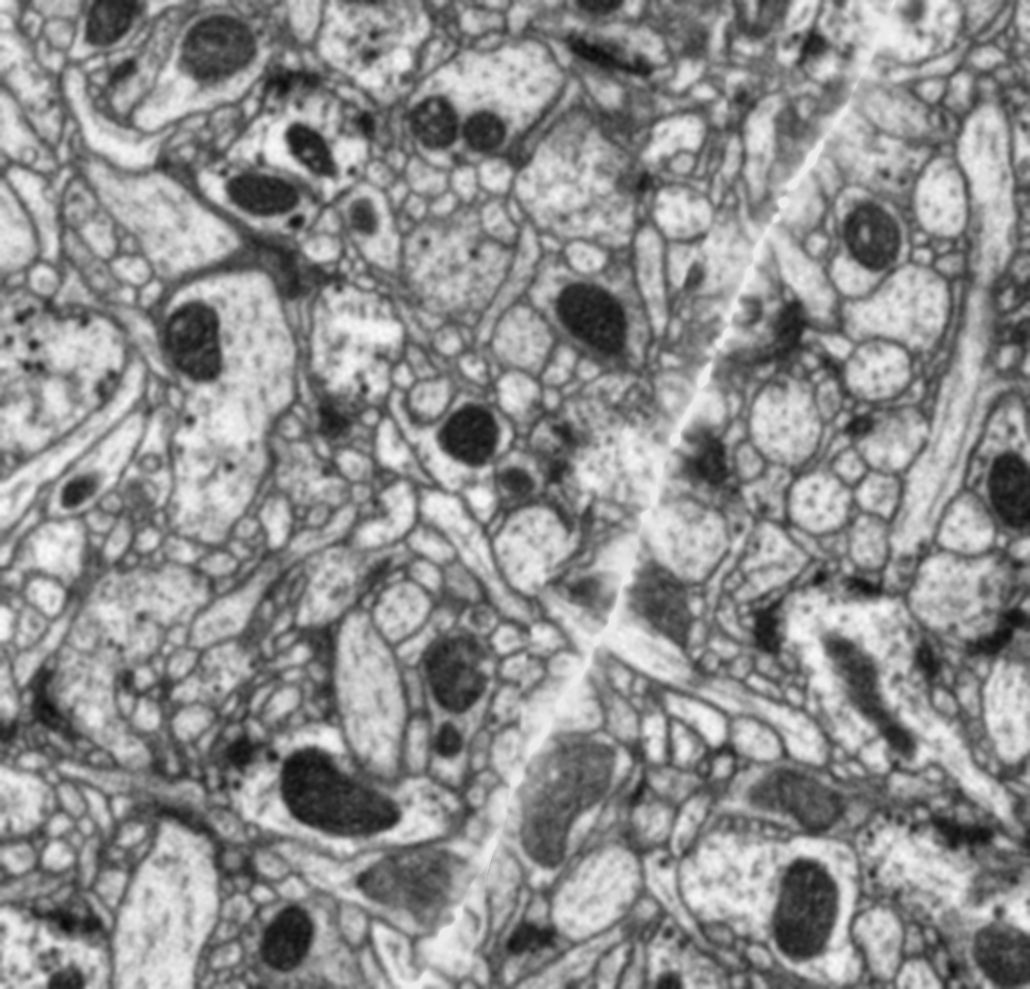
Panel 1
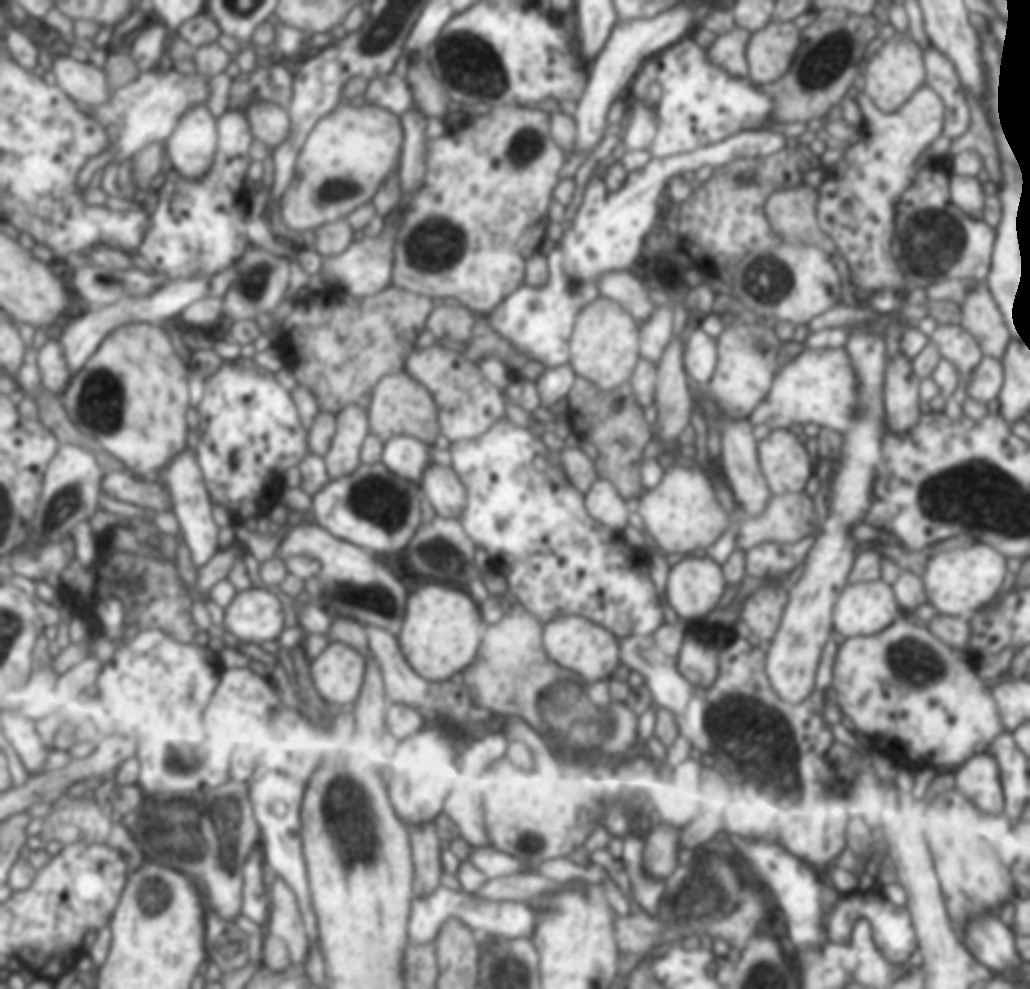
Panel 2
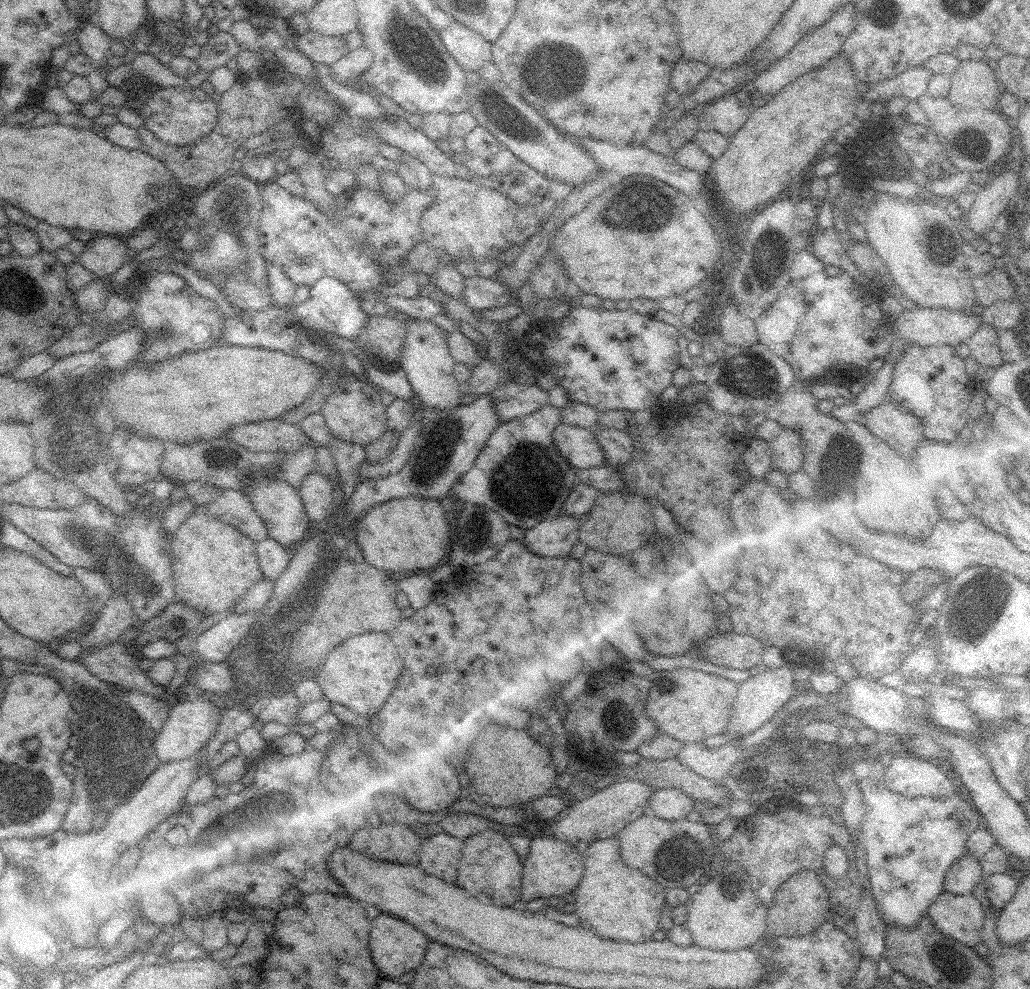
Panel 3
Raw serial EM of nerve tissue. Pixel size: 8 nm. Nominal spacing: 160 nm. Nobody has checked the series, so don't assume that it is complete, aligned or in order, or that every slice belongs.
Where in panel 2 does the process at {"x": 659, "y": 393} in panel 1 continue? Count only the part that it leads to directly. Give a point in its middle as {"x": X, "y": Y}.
{"x": 580, "y": 469}

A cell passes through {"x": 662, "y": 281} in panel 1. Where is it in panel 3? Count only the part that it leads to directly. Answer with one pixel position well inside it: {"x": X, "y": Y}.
{"x": 735, "y": 650}

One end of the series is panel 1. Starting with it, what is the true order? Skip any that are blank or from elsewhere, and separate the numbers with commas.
1, 3, 2

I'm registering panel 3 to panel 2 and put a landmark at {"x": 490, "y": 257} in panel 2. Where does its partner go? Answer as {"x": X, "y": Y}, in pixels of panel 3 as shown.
{"x": 778, "y": 604}

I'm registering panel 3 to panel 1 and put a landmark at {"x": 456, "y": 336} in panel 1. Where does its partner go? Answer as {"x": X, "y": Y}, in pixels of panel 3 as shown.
{"x": 628, "y": 467}

